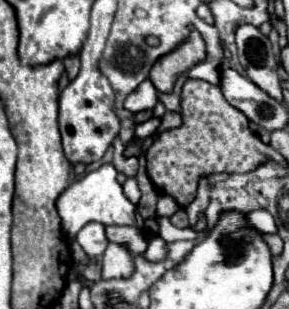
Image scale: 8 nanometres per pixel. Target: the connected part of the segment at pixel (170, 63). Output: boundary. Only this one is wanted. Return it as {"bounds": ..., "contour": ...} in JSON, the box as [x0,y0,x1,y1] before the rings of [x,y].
{"bounds":[149,27,205,93],"contour":[[[191,27],[189,37],[179,47],[175,47],[173,51],[169,51],[167,55],[163,55],[155,61],[155,65],[151,67],[149,79],[157,87],[157,91],[169,93],[173,89],[173,83],[177,81],[177,77],[183,75],[193,65],[201,63],[203,59],[205,59],[205,43],[203,43],[199,31]]]}

